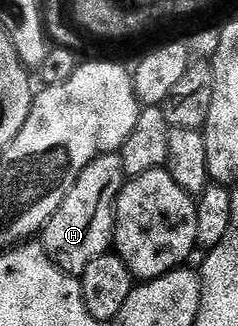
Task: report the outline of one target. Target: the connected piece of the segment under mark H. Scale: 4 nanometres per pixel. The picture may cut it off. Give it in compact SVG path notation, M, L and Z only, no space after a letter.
M120 153L100 154L75 180L71 192L59 204L55 216L44 223L45 235L39 238L50 260L65 274L79 276L95 260L95 256L110 253L113 229L117 219L117 197L126 184L125 169Z

